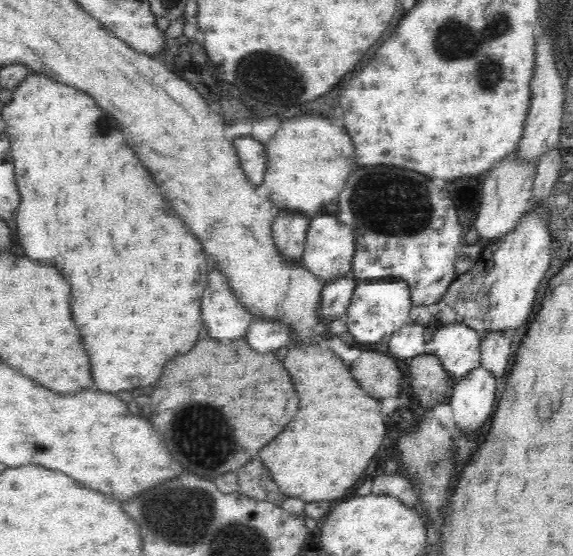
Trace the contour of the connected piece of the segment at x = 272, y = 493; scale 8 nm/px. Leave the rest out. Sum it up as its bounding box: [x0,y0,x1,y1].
[235,456,285,506]

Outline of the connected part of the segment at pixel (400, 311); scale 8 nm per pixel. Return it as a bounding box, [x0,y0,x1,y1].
[346,281,412,344]

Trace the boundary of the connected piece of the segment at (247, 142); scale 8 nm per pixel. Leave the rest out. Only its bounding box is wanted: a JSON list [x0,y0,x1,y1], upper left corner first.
[234,136,267,190]

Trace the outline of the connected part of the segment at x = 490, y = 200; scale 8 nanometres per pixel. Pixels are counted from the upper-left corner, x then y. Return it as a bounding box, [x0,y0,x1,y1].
[473,155,536,250]

